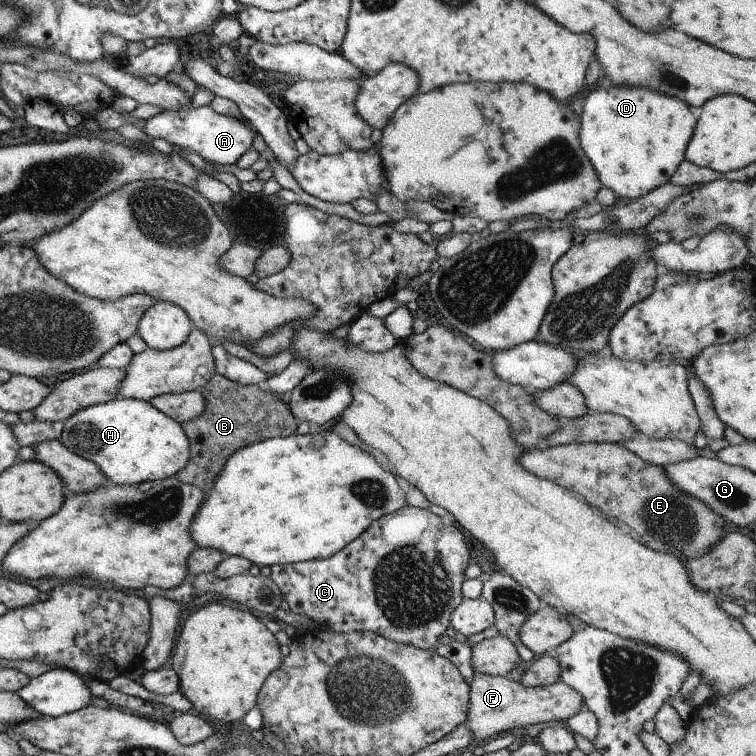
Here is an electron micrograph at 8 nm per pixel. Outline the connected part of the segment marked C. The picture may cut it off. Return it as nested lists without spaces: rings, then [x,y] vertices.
[[[406,506],[395,513],[384,515],[382,518],[375,520],[356,540],[350,544],[342,547],[336,554],[333,554],[327,559],[316,559],[308,562],[297,562],[288,564],[279,564],[271,566],[272,580],[278,585],[278,588],[283,596],[283,599],[288,602],[290,611],[296,614],[306,614],[312,620],[328,625],[336,633],[355,633],[358,631],[372,631],[376,634],[382,635],[387,639],[404,643],[407,645],[414,645],[424,650],[432,650],[437,646],[438,638],[442,636],[448,627],[451,626],[451,616],[455,612],[457,606],[464,600],[461,591],[461,586],[466,580],[464,571],[469,565],[470,552],[466,547],[466,540],[464,534],[452,524],[444,524],[440,517],[432,511],[421,509],[419,507]]]

